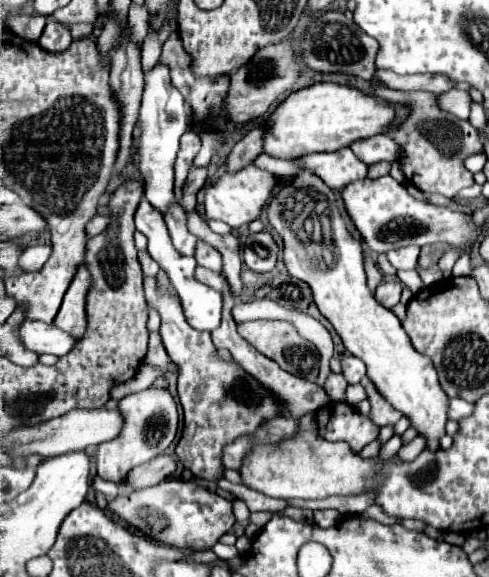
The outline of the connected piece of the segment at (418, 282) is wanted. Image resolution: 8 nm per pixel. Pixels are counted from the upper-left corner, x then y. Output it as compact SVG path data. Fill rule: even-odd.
M398 271L398 279L412 289L412 293L418 293L422 291L422 279L418 277L416 271Z

